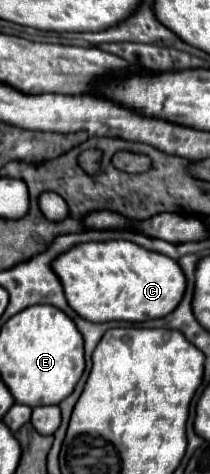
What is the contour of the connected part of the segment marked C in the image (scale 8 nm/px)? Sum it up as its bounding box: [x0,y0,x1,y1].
[52,239,186,323]

